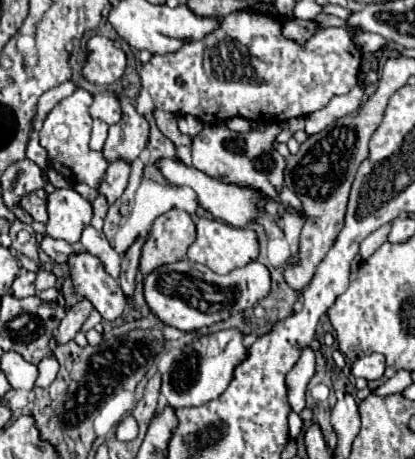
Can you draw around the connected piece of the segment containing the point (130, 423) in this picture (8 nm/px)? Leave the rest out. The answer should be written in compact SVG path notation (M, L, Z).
M126 415L126 417L120 421L118 429L116 429L116 437L118 437L120 441L132 441L132 439L136 439L136 435L138 435L136 419L134 419L132 415Z

